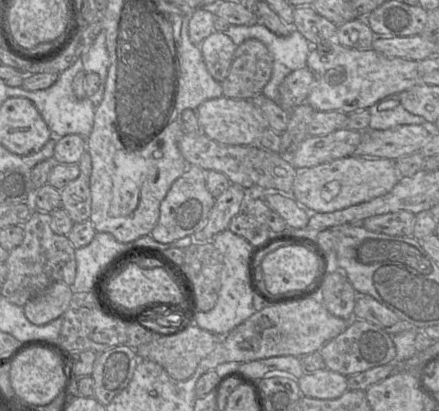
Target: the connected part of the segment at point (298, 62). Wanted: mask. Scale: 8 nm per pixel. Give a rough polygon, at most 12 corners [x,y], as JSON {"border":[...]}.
{"border":[[261,24],[230,25],[239,45],[261,41],[273,59],[262,93],[280,103],[279,86],[306,67],[311,44],[297,30],[280,36]]}

